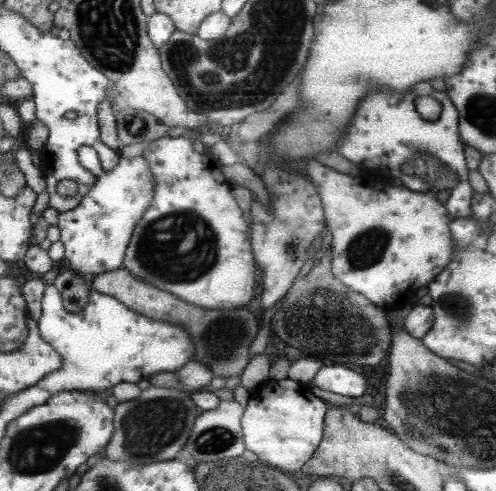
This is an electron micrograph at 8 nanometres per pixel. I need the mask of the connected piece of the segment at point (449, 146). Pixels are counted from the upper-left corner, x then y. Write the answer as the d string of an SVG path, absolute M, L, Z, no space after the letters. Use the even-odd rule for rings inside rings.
M418 82L416 84L416 88L410 88L410 92L408 94L388 94L386 90L380 90L378 94L368 94L362 102L360 102L360 106L358 106L358 110L356 110L356 114L354 114L354 120L352 120L352 124L350 126L346 126L346 130L344 130L344 134L342 134L338 140L336 140L336 151L350 160L350 162L354 162L360 166L363 171L366 170L377 170L382 174L382 170L390 170L390 176L394 176L394 178L400 178L402 182L404 182L403 186L406 188L424 193L429 191L432 186L430 183L426 184L426 182L422 182L420 178L414 178L414 176L406 176L402 170L400 170L400 166L408 160L408 158L412 158L414 154L418 154L418 152L428 152L428 154L420 154L422 156L422 160L438 160L438 174L444 174L444 172L440 172L440 164L444 164L444 166L448 166L448 170L452 171L455 177L458 177L458 182L454 181L454 186L450 188L446 195L444 195L444 206L447 207L448 212L454 218L466 218L472 217L472 208L474 206L474 192L472 192L472 186L470 186L470 182L468 182L468 168L466 168L466 156L464 156L464 146L462 146L462 142L460 142L460 137L458 136L458 108L455 106L455 103L451 101L450 96L444 92L440 92L434 89L434 86L430 84L430 82ZM418 96L430 96L430 98L434 98L440 102L442 106L442 116L436 120L436 122L426 122L426 120L422 120L420 118L420 114L416 112L416 106L414 106L414 102L416 102L416 98Z

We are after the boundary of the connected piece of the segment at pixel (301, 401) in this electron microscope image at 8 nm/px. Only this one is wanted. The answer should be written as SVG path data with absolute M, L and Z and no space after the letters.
M268 378L251 393L244 409L241 428L245 448L254 452L258 461L280 471L293 473L300 470L312 458L312 454L322 441L327 408L327 402L318 398L305 384L297 383L289 378L284 378L284 380Z

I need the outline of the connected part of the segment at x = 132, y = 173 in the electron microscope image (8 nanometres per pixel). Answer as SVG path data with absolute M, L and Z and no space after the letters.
M143 155L123 158L114 170L104 172L78 208L60 215L61 241L66 245L66 258L73 270L90 280L98 274L120 270L126 262L135 226L150 207L154 191L156 178L152 176L151 163Z

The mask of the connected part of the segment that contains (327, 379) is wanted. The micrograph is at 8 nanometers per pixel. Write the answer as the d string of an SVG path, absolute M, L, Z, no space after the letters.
M324 366L318 370L318 374L312 378L312 381L316 387L353 398L364 396L368 388L368 380L362 376L362 372L358 374L344 366Z

